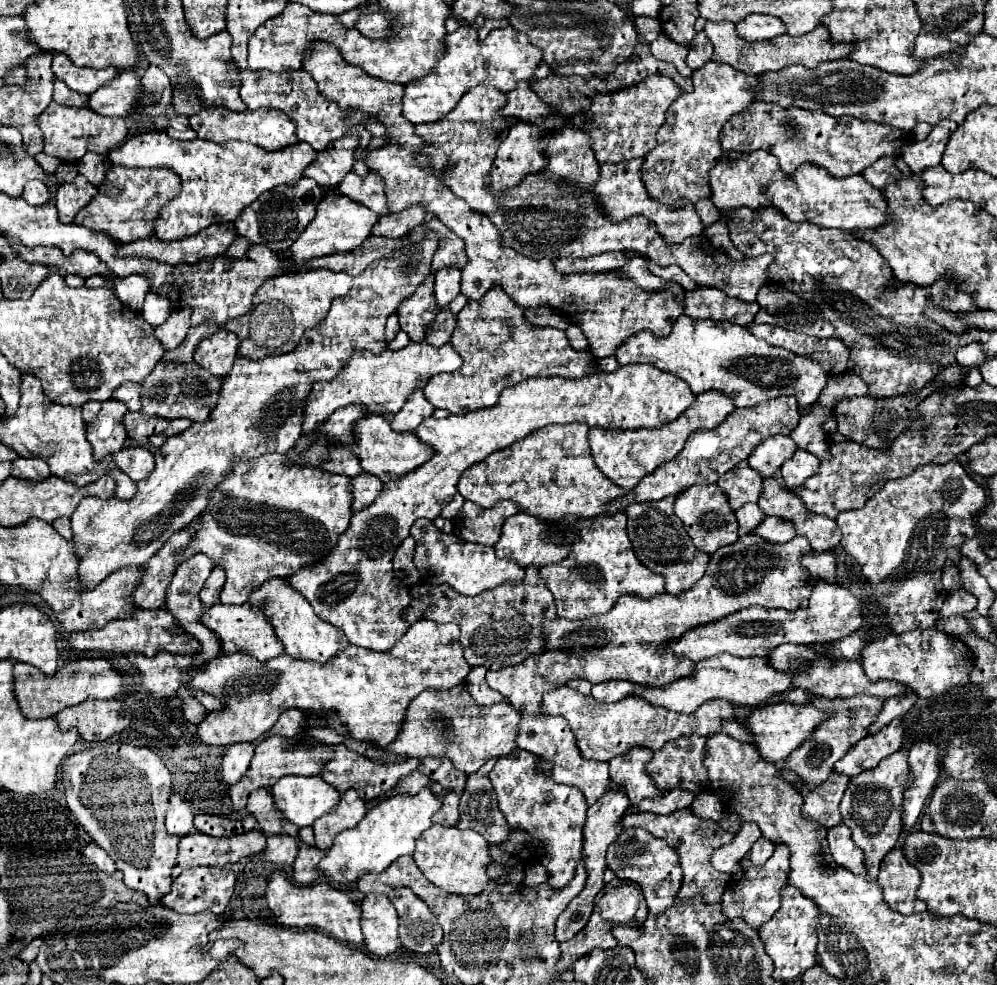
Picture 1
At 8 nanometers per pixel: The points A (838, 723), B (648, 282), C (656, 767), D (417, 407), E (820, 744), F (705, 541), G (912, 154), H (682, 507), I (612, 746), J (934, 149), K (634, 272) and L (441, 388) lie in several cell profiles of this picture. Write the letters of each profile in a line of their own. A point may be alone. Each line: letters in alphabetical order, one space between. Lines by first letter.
A E
B K
C
D
F H
G J
I
L

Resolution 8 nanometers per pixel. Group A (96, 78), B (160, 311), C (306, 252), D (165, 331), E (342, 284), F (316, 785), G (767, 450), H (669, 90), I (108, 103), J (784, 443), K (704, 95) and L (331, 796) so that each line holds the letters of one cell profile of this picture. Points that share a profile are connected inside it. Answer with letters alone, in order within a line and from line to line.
A
B
C
D
E
F L
G J
H
I
K

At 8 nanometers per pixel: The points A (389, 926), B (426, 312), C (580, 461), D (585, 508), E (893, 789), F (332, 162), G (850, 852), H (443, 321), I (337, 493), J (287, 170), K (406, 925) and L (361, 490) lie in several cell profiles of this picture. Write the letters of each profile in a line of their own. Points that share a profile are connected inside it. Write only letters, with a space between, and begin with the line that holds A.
A
B
C D
E
F
G
H
I
J
K
L

